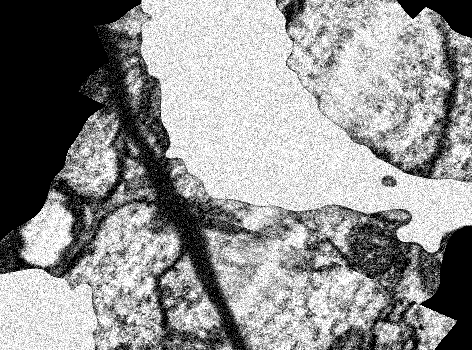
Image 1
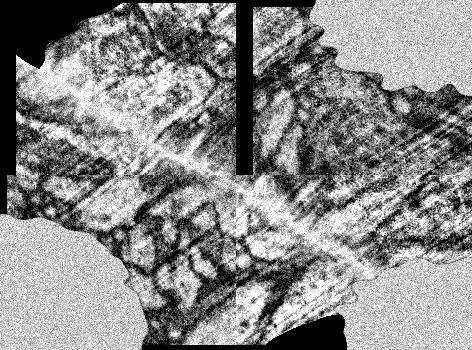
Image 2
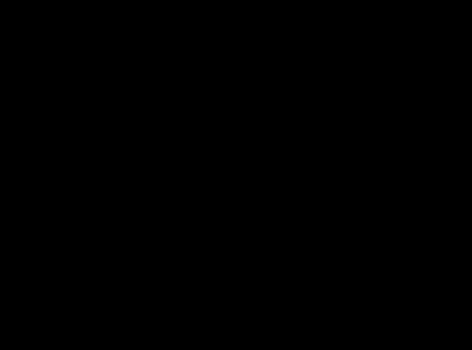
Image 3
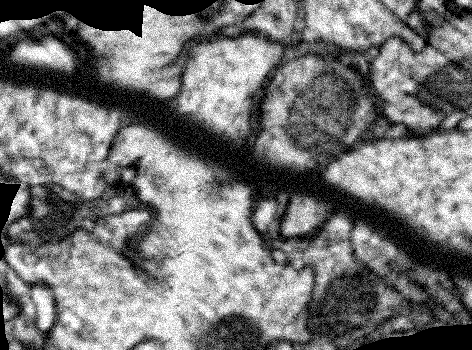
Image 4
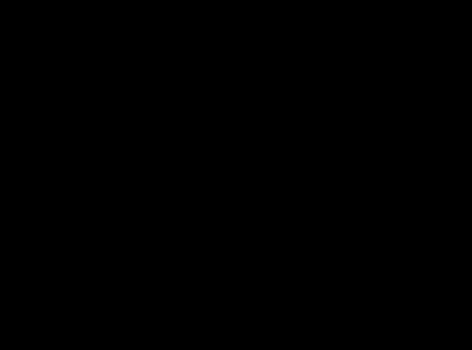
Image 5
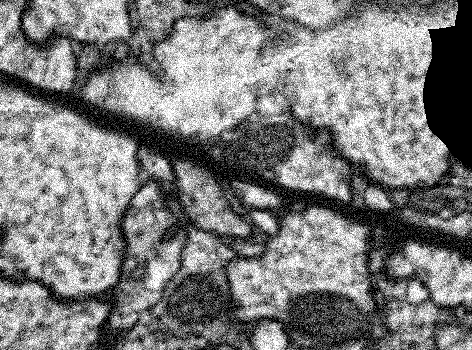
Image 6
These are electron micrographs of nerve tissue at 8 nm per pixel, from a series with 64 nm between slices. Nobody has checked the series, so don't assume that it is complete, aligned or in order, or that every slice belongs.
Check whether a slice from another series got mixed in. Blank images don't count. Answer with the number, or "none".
2

